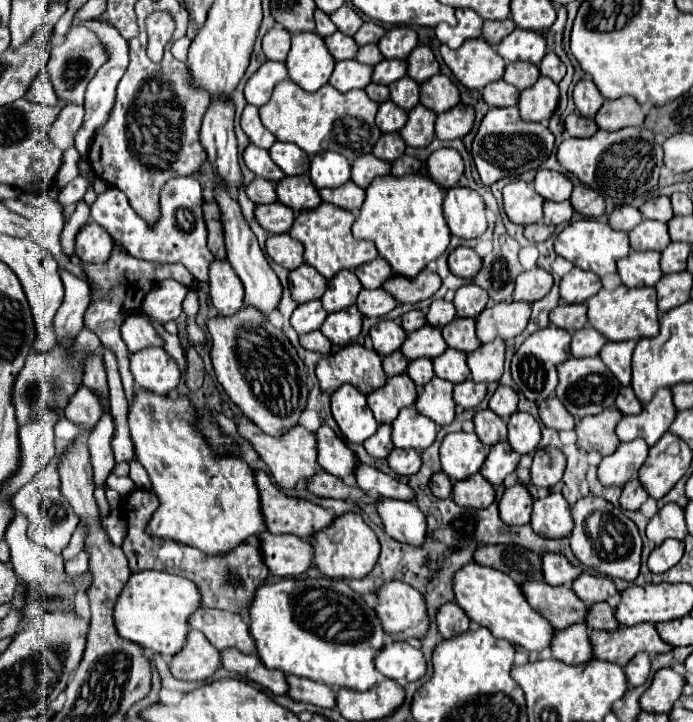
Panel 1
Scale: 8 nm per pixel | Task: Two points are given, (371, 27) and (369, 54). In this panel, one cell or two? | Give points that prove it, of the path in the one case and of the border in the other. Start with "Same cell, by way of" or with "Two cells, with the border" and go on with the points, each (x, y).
Two cells, with the border (359, 47), (365, 46), (366, 44), (377, 43)

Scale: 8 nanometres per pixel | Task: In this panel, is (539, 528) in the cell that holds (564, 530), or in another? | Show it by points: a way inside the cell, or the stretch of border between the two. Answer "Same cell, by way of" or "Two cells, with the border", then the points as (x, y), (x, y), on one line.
Same cell, by way of (552, 531)

